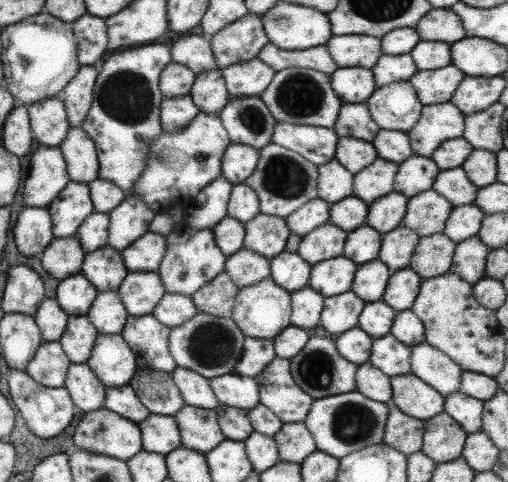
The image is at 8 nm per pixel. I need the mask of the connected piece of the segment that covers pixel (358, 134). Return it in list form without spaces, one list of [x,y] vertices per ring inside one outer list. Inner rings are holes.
[[[342,103],[333,126],[337,137],[351,137],[370,143],[379,127],[369,114],[365,103]]]

